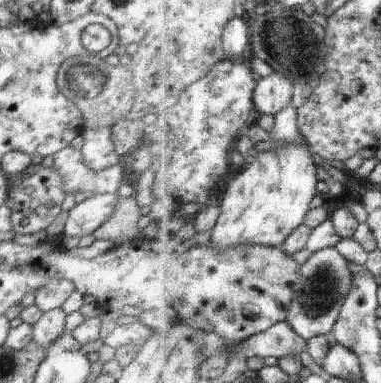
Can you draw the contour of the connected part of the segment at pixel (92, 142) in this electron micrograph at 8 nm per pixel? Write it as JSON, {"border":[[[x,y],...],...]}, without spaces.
{"border":[[[111,128],[83,130],[83,145],[80,149],[84,164],[93,171],[99,171],[119,163],[115,153]]]}

